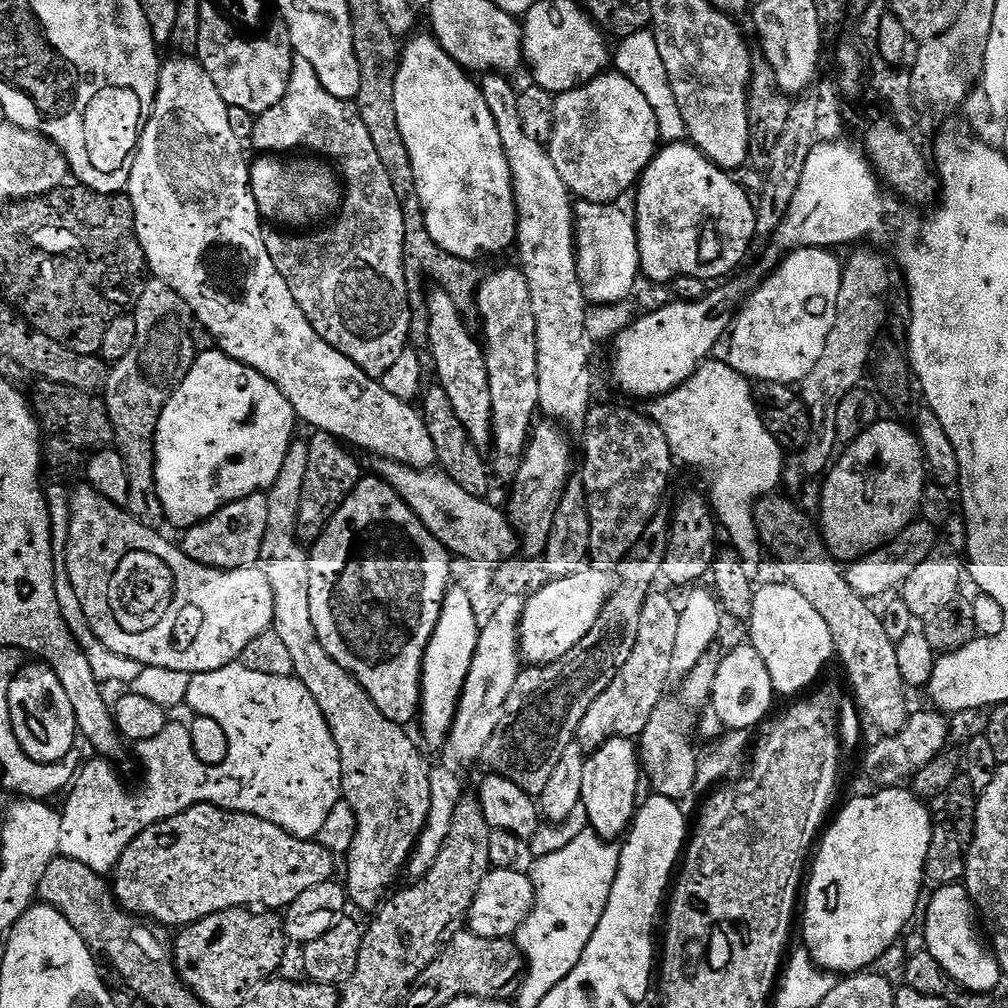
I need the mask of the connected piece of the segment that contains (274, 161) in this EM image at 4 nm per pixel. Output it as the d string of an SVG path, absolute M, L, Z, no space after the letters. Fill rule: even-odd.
M260 154L255 158L257 160L250 164L252 197L261 217L272 223L269 225L283 226L288 230L308 230L327 221L337 211L342 199L342 184L331 163L320 158L292 160L296 158L281 158L276 154Z

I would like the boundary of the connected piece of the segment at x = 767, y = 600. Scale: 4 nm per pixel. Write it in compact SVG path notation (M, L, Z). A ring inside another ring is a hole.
M774 582L762 587L759 585L754 590L751 616L746 627L750 632L749 643L763 658L764 665L769 671L773 691L777 695L790 696L808 687L819 676L824 664L835 657L835 648L830 630L827 629L826 622L818 614L818 610L815 610L814 606L810 605L810 602L795 590L792 584L779 583Z

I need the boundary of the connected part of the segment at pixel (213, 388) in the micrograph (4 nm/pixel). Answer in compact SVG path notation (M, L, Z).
M204 352L171 389L156 419L154 431L155 499L160 499L172 524L187 530L226 504L243 501L256 492L281 463L280 451L292 440L292 407L283 394L258 370L230 358L225 352Z

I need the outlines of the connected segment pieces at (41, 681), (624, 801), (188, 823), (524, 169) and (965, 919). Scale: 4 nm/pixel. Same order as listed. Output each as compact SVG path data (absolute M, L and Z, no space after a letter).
M28 662L13 675L8 684L8 717L12 733L30 759L39 763L57 763L66 758L77 746L78 729L74 706L62 690L62 682L50 669L40 662Z
M615 736L585 759L580 803L582 812L588 815L588 820L592 823L589 824L591 831L600 839L616 842L627 833L638 807L636 787L640 780L642 784L642 761L637 745L629 737Z
M195 804L193 808L187 808L181 812L173 812L164 820L157 820L155 824L140 829L129 839L128 845L120 853L114 871L110 876L110 892L117 904L126 912L139 916L153 925L169 924L173 930L187 928L190 924L196 924L202 918L210 914L225 912L231 908L247 908L249 910L284 910L294 902L303 891L318 886L319 883L326 883L333 879L332 871L336 868L334 856L328 849L318 844L315 839L303 840L278 826L274 822L266 822L254 814L242 814L241 812L227 812L225 808L219 808L217 804Z
M504 74L485 75L481 92L494 118L511 176L516 210L514 252L518 254L516 262L527 282L535 324L538 406L542 414L548 415L545 417L568 422L574 416L585 417L592 406L588 350L582 342L586 334L587 307L577 278L572 196L554 169L547 147L523 133L511 100L514 87L508 80L511 79Z
M963 883L951 884L950 886L942 886L935 889L931 895L932 897L929 900L927 897L926 907L923 909L923 912L925 911L923 947L936 959L938 966L942 966L942 970L946 970L946 974L952 979L953 985L960 987L961 984L964 987L961 989L967 990L972 994L995 993L994 990L999 986L1000 979L1002 979L1000 964L986 947L981 933L978 931L978 920L974 915L972 900L968 897L967 888L964 887Z

